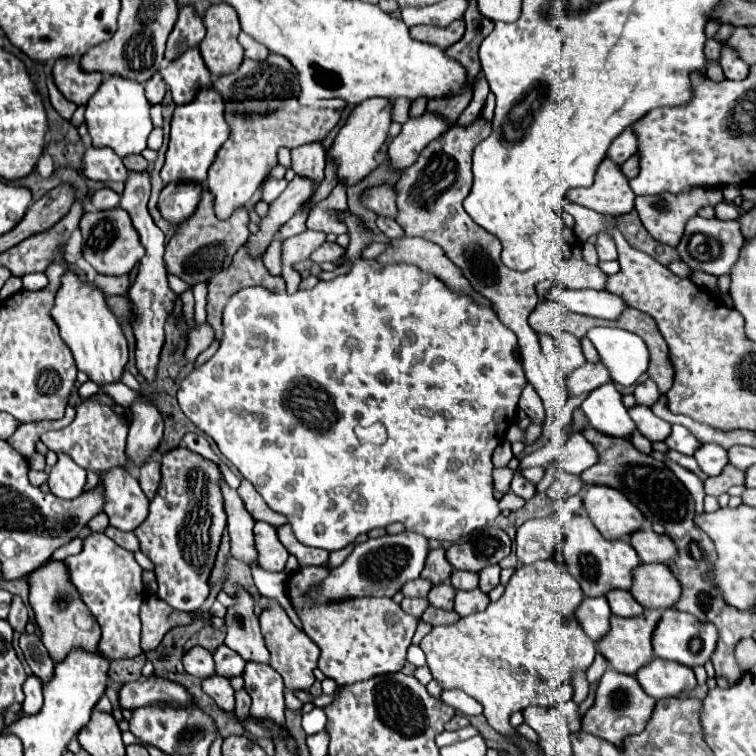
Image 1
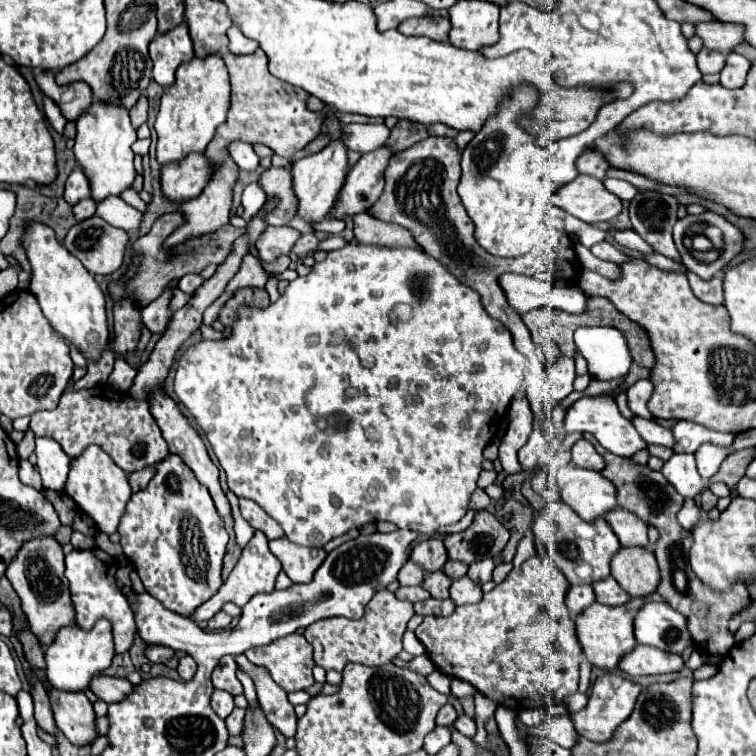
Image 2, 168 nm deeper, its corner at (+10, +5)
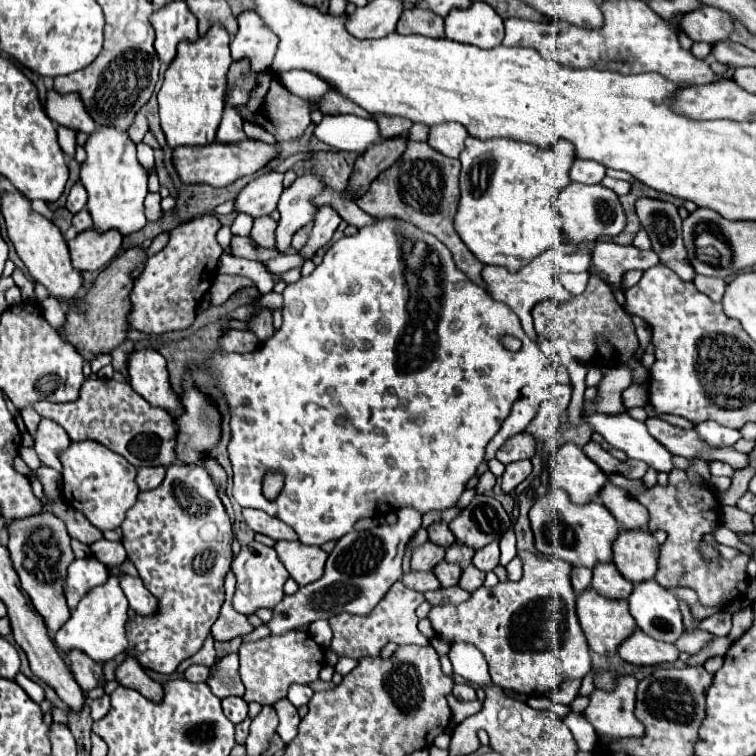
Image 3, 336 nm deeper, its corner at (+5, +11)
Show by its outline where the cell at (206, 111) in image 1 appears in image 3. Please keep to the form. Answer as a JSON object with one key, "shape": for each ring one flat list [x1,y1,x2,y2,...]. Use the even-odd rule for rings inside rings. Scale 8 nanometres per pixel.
{"shape":[[215,25,211,33,199,37,195,43,177,47,177,57,165,71,165,81,157,95,161,129,171,149,177,145,209,145,215,141,225,105,225,77,231,61,229,33,221,25]]}

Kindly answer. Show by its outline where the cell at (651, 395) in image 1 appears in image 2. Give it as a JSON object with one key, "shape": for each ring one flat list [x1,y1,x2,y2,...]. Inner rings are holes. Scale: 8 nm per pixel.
{"shape":[[640,379,640,381,636,381,630,389,628,389,628,405,630,405,630,409,638,415,638,417,644,417,644,419,652,419,654,415,648,411,648,407,646,407,646,403,648,403,648,399,650,399,650,395,652,395,652,383,648,381,648,379]]}

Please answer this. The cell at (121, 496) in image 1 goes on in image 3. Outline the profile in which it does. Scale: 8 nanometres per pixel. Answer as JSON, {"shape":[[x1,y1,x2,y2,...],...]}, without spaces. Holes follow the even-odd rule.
{"shape":[[97,441,71,443,69,449,61,453,61,463,65,503,81,511,101,531,117,529,139,493,135,483,135,467,123,455,117,455]]}

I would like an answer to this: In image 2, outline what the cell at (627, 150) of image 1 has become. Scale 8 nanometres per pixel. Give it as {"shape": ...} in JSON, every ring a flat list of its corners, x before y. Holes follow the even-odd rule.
{"shape":[[586,149,586,151,576,159,576,167,578,167,578,173,590,175,590,177,596,177,596,179,602,181,604,175,606,175,608,163,606,163,606,159,604,159,598,151]]}

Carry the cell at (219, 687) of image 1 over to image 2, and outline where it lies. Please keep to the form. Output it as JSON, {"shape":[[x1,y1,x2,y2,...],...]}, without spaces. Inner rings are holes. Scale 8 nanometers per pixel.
{"shape":[[214,691,214,693,212,693,212,709,214,709,222,719,226,719,226,715,230,715,232,709,234,709,234,697,228,695,226,691]]}

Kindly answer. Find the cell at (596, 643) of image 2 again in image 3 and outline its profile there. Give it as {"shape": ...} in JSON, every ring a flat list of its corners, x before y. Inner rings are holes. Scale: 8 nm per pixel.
{"shape":[[591,587,577,595,577,617,579,617,579,623,581,623,581,629,587,637,587,643,591,647,591,651,599,653,599,655,615,655,619,645,629,637,629,633,635,631,635,619,631,617,629,613,629,605,627,601,623,599,607,599,607,597,601,597,599,593,595,593]]}

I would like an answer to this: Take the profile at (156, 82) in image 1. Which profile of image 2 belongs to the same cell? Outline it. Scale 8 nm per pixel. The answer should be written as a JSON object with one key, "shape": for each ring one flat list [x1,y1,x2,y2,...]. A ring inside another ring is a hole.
{"shape":[[140,99,132,111,130,111,130,119,132,119,132,127,140,127,142,123,146,123,146,113,148,113,148,101,146,99]]}

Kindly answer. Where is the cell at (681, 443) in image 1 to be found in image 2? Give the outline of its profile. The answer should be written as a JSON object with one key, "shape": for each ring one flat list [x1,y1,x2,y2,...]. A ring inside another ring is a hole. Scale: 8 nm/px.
{"shape":[[678,421,672,427,676,447,674,453,694,453,702,443,712,443,718,447,730,447,734,441,732,433,720,433,712,431,704,425,696,425,692,421]]}

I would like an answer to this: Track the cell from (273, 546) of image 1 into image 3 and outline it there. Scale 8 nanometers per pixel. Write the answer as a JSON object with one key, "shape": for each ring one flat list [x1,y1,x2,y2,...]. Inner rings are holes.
{"shape":[[251,541,249,545,241,547,239,555,233,561,233,571,237,575,237,589,233,595,233,609,249,615,259,607,269,607,273,609,273,605,277,605,277,601,281,601,283,597,283,585,289,579,289,573,285,569,285,565,281,563,281,559,277,557,273,547,267,547,259,541]]}

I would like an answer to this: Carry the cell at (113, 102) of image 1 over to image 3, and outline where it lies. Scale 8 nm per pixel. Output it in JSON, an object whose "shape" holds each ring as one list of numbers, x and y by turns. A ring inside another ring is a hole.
{"shape":[[109,125,99,127,89,135,85,153,87,159,81,165,81,183,85,185,89,195,87,207,95,227,99,231,119,229,121,235,139,231,147,223,143,209,143,199,147,195,147,171,137,161,137,149,127,131]]}

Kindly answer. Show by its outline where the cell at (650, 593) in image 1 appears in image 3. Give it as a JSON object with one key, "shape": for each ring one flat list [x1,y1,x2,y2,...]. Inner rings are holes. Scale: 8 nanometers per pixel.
{"shape":[[621,531,613,543,613,563,633,585,649,581,659,571,659,543,649,531]]}

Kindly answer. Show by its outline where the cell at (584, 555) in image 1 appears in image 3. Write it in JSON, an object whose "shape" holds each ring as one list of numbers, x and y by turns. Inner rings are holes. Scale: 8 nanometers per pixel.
{"shape":[[553,489,535,501,529,511,529,521,535,535,535,547,545,555,553,555,573,567,587,569,593,569,597,563,611,563,613,559,611,545,619,535,619,525,601,501,593,501,593,505,573,505,565,491]]}

